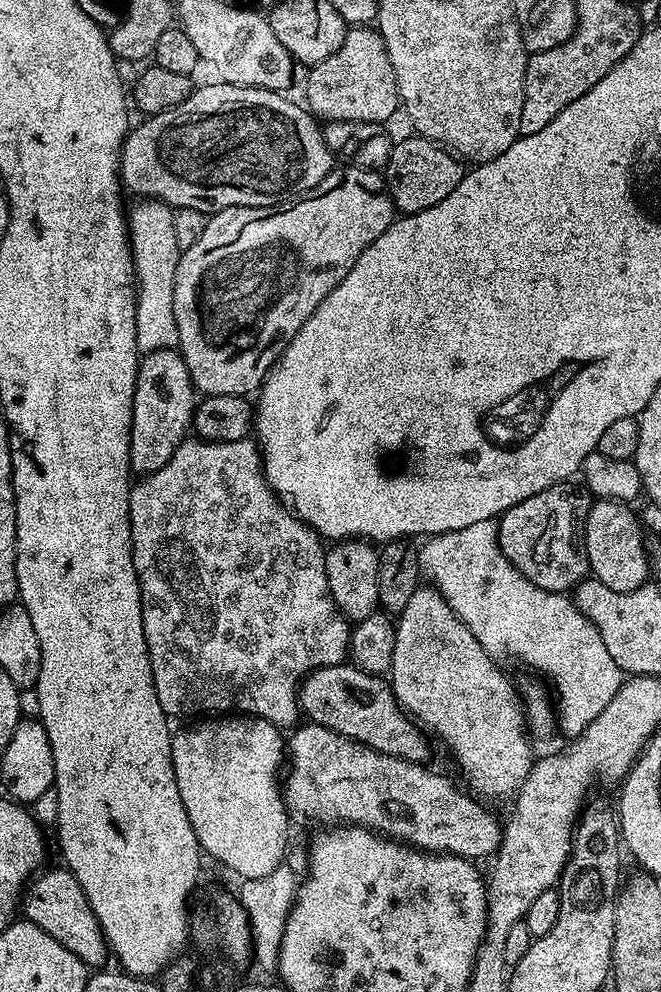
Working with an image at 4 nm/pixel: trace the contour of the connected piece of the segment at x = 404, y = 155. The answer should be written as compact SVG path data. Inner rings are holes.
M409 134L405 140L397 139L390 150L390 158L384 163L382 175L388 185L392 207L397 213L411 214L438 206L454 186L464 177L465 165L451 152L428 140L425 136Z

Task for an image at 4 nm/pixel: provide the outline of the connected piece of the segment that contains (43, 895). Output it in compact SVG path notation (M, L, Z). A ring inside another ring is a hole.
M63 866L43 872L29 880L22 893L23 919L50 934L54 942L66 946L66 950L70 950L70 954L77 956L82 963L89 966L103 965L100 963L110 956L108 944L98 926L98 918L94 918L94 910L90 910L90 902L82 886L78 886L74 874Z

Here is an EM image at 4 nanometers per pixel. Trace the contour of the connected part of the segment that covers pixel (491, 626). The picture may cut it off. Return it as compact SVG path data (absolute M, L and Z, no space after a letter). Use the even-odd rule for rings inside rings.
M487 520L474 522L474 526L465 526L462 530L450 530L441 536L427 537L418 548L423 579L434 585L489 656L500 662L504 662L509 656L510 659L548 676L554 693L555 723L559 731L561 728L565 732L565 737L574 738L582 734L586 726L590 726L590 722L594 722L594 718L602 714L602 710L606 710L610 698L614 698L614 694L620 689L620 667L618 662L614 662L614 658L610 658L610 650L606 650L606 642L602 642L602 634L598 634L594 622L590 622L586 614L578 611L567 595L547 592L534 586L530 578L522 575L509 562L500 549L499 529L500 525L496 520Z

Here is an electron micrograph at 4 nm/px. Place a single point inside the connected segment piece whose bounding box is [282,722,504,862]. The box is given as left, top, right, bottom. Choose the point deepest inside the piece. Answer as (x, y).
(329, 777)

